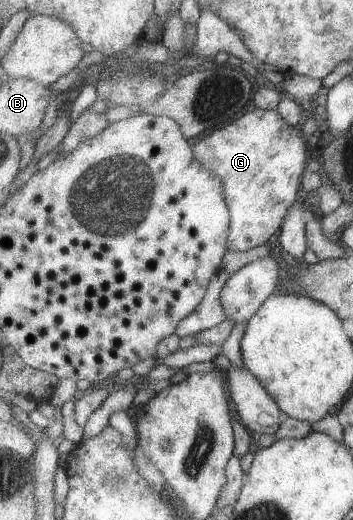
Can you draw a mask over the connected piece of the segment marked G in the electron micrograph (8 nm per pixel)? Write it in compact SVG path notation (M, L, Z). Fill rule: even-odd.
M252 107L229 125L214 130L211 135L201 136L195 144L194 157L202 167L219 177L225 187L231 219L227 239L229 251L264 250L271 236L279 232L286 220L287 211L302 197L301 178L309 160L307 150L309 148L301 126L289 124L277 109L272 111Z

